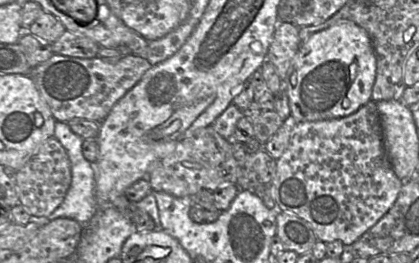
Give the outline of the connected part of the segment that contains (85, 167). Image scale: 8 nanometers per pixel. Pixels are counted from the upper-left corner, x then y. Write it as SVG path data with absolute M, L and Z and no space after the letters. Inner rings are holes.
M56 121L53 137L56 138L61 143L61 145L65 148L68 154L71 163L71 184L63 202L49 216L47 216L46 219L36 219L36 220L48 221L60 217L65 217L65 218L76 220L82 225L86 225L91 220L91 218L95 215L95 213L98 211L97 197L96 197L96 170L94 164L90 163L83 156L82 143L84 140L80 136L75 134L70 129L70 127L66 122Z

